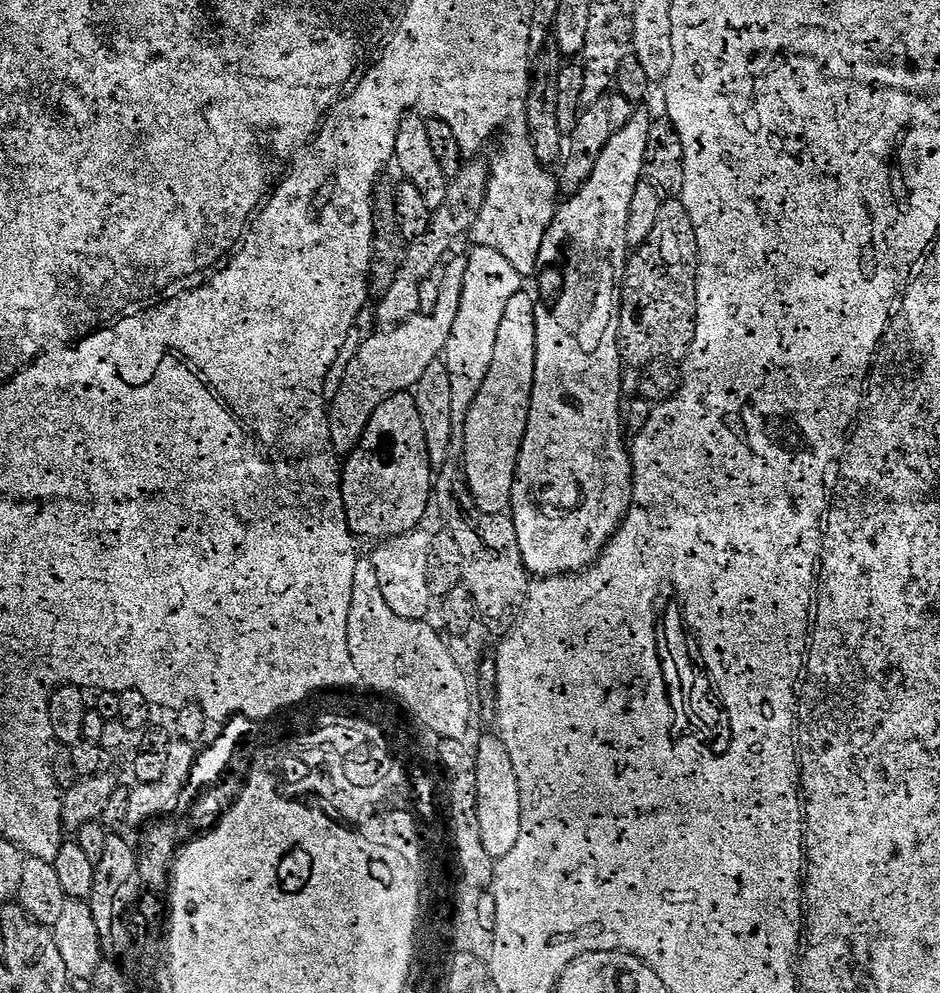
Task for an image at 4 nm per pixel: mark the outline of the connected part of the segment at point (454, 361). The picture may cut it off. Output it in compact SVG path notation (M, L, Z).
M479 246L467 253L469 266L466 269L465 286L462 288L461 305L458 306L457 318L454 319L452 336L446 349L446 363L450 370L450 384L454 386L454 438L453 453L464 451L464 423L468 417L474 398L478 398L478 390L482 390L482 382L486 382L486 374L490 370L490 362L494 362L494 345L498 343L498 326L502 326L502 314L506 314L506 306L510 298L520 291L522 277L518 270L498 250L490 250Z

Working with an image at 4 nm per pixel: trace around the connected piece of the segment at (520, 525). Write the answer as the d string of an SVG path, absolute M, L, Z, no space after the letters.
M594 364L594 388L543 388L539 389L538 395L530 402L530 414L526 434L522 442L522 450L516 467L516 481L512 491L512 507L510 515L514 526L517 527L518 542L521 546L522 556L526 567L533 577L543 578L546 576L567 576L570 572L582 572L596 562L604 547L612 541L612 535L620 529L622 522L628 516L632 505L632 454L629 441L624 441L624 420L620 417L620 400L622 401L622 388L619 383L608 385L604 377L609 375L606 366Z

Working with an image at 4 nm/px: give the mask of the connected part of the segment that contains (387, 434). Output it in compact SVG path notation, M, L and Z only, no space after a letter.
M405 391L390 396L374 412L359 444L342 466L341 488L353 531L359 537L377 540L415 531L430 510L434 471L425 422L415 395Z

